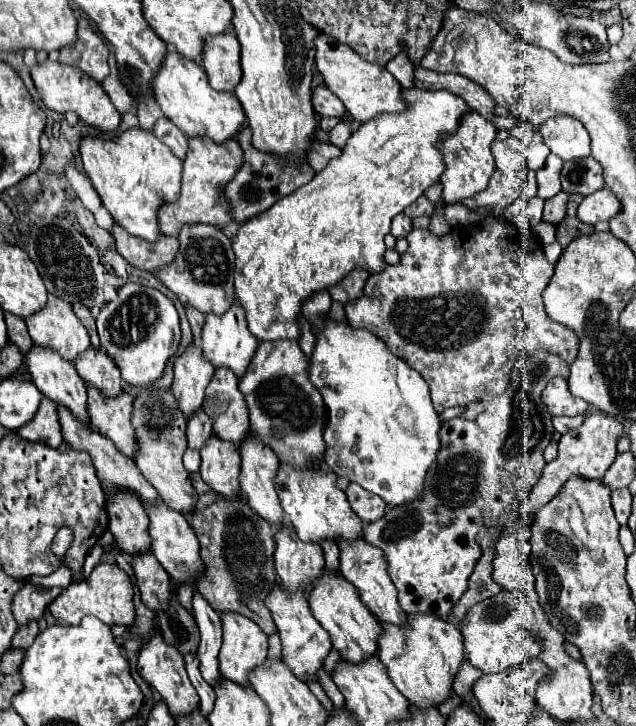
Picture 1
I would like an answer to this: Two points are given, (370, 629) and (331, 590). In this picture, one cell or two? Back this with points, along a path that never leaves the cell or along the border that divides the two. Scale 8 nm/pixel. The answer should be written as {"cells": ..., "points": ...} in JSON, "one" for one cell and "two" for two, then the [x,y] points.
{"cells":"one","points":[[354,605]]}

